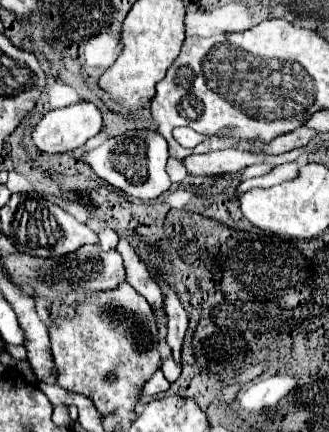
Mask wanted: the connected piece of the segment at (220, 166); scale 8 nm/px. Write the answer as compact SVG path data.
M296 148L282 156L270 156L270 154L260 156L260 154L250 154L244 150L218 150L218 152L206 152L206 154L190 154L188 158L184 158L184 166L190 176L220 176L220 174L238 172L258 162L270 162L274 166L284 162L294 162L304 152L306 148Z

